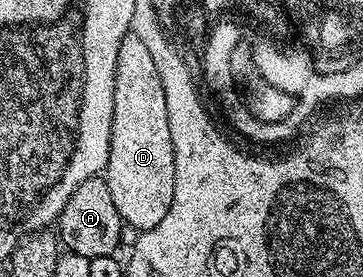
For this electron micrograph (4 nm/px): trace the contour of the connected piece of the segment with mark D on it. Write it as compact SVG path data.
M135 36L123 39L119 47L119 63L115 79L115 111L111 121L111 147L109 161L103 174L107 191L115 202L122 222L136 231L155 227L167 215L167 207L173 202L175 191L175 159L171 147L171 127L167 127L167 99L163 95L163 83L159 83L159 71L155 71L155 59L147 51L144 43Z

